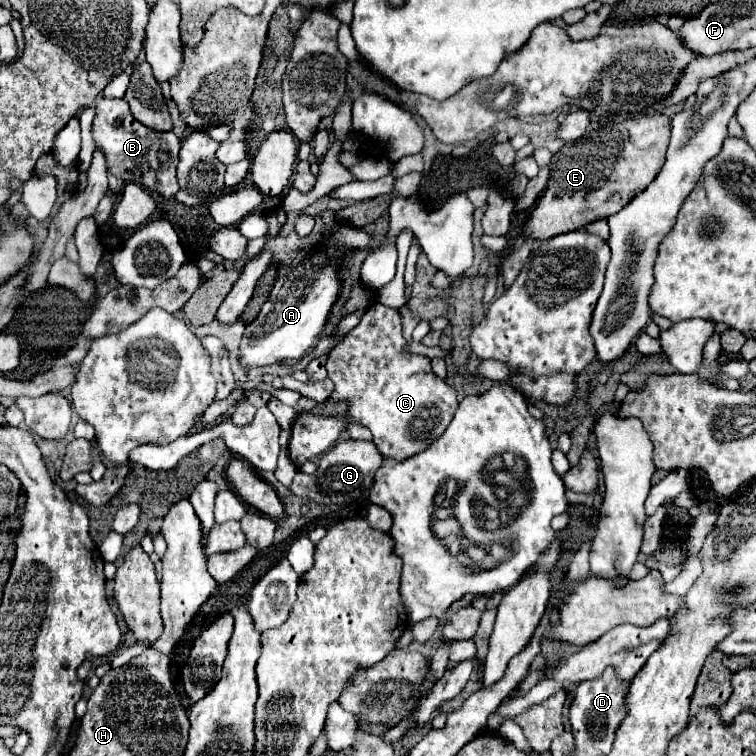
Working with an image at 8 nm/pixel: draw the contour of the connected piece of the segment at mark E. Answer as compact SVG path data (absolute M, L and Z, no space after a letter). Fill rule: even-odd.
M653 112L623 122L607 122L589 130L581 140L567 142L549 164L551 178L525 224L525 236L545 240L563 232L579 230L589 222L619 212L657 178L657 172L665 164L669 132L671 118Z

